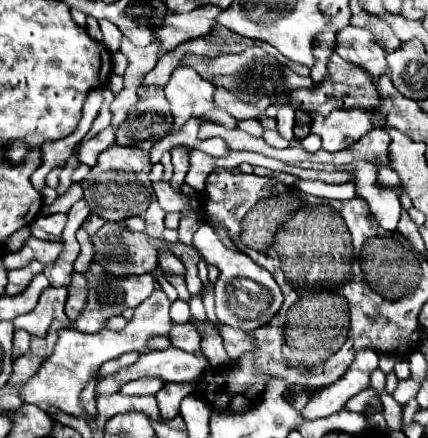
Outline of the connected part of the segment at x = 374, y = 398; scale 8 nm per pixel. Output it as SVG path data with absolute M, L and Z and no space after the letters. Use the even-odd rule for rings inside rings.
M369 387L347 401L343 410L363 413L366 408L371 406L382 410L380 397Z

